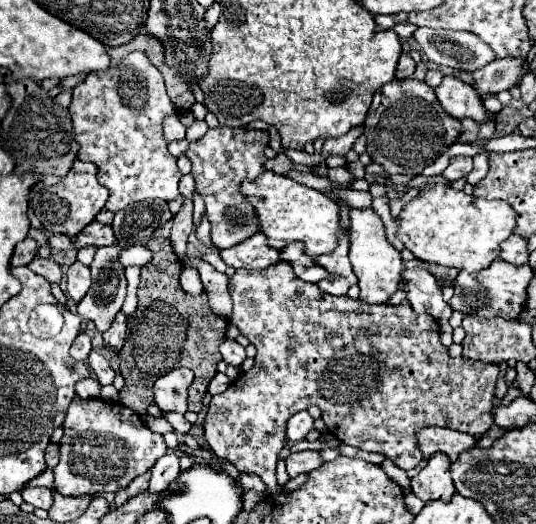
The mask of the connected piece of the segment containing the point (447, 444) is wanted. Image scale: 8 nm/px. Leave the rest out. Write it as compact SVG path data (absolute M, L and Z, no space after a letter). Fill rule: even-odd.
M425 427L417 431L419 449L423 453L423 459L427 461L433 453L445 453L451 461L457 461L459 453L465 449L475 447L475 437L469 437L467 433L459 433L453 429L443 427Z

